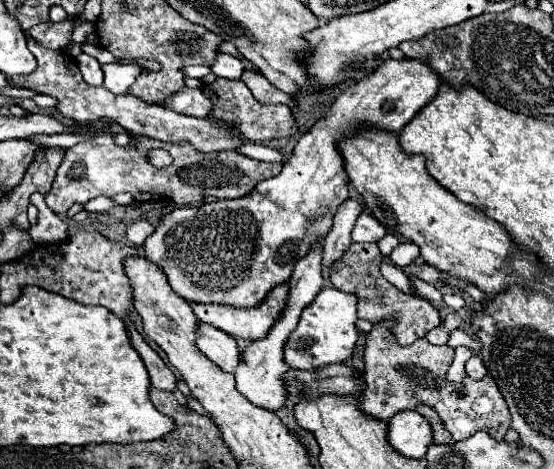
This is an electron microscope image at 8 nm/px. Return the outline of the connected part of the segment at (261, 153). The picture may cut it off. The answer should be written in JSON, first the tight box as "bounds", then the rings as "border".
{"bounds":[235,142,283,162],"border":[[[245,142],[241,148],[235,148],[235,152],[241,152],[243,156],[255,158],[255,160],[265,160],[265,162],[283,162],[283,156],[279,154],[279,150],[261,146],[261,144],[253,144],[253,142]]]}

